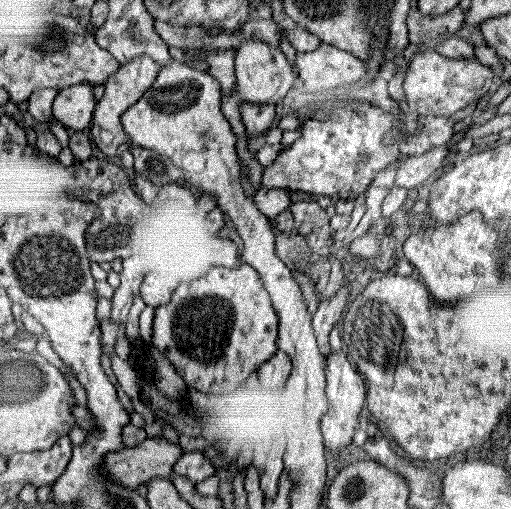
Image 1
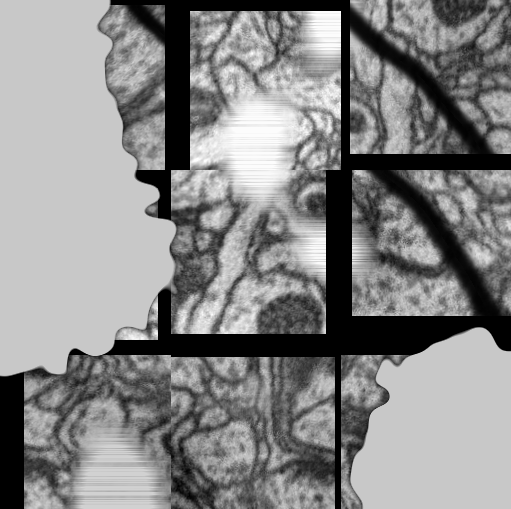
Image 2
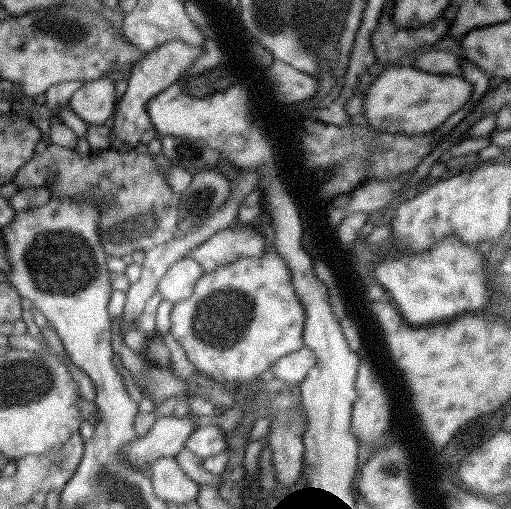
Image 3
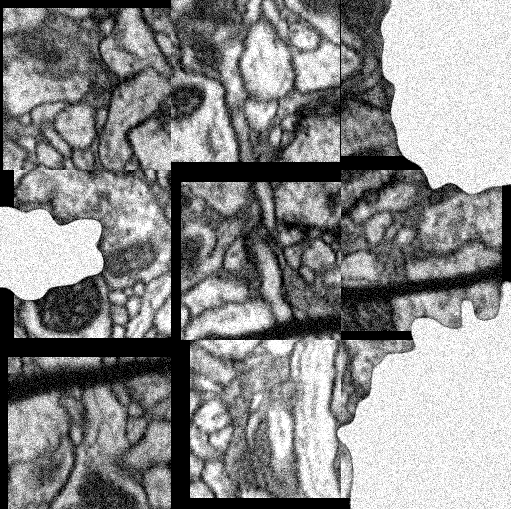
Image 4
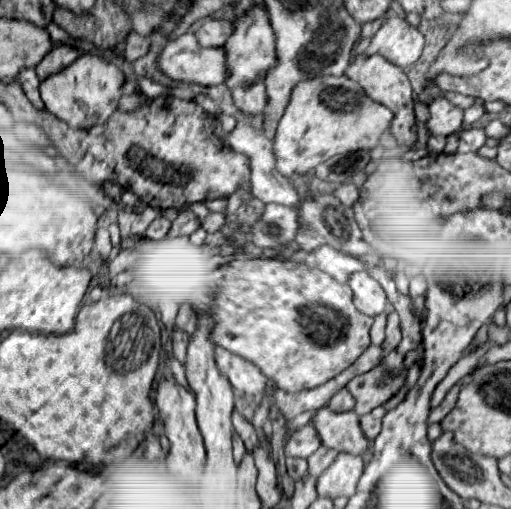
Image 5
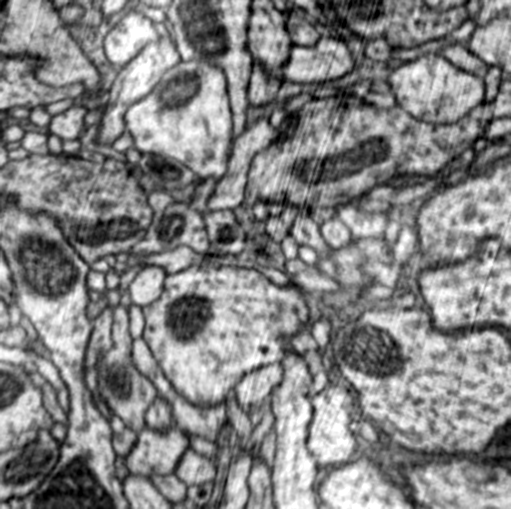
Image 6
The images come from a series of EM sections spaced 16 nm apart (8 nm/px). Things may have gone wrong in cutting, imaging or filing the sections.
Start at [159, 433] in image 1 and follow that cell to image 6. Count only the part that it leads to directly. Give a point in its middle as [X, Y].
[162, 417]

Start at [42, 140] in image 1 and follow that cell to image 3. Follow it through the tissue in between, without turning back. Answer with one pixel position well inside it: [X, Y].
[61, 135]

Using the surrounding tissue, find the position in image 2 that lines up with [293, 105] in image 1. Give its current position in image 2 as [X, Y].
[58, 460]

